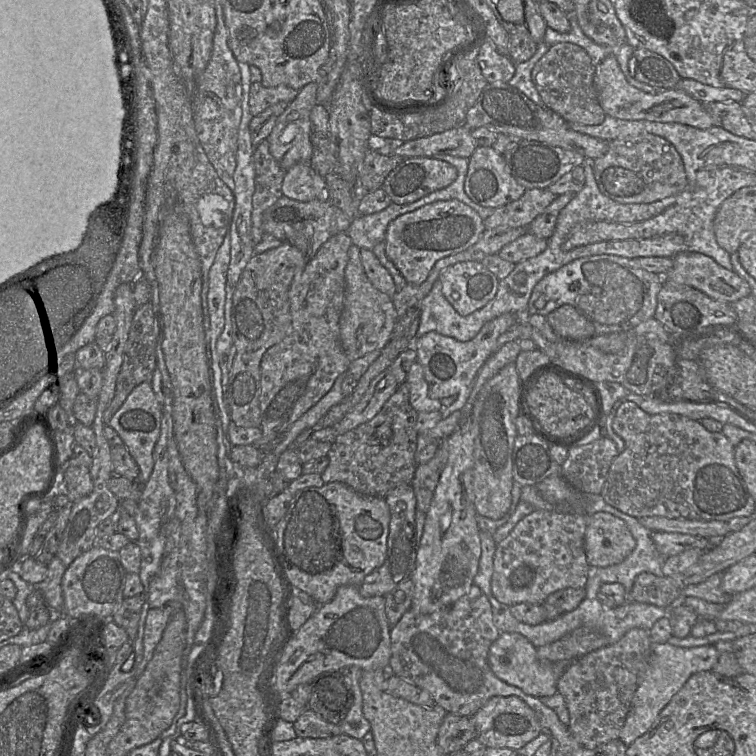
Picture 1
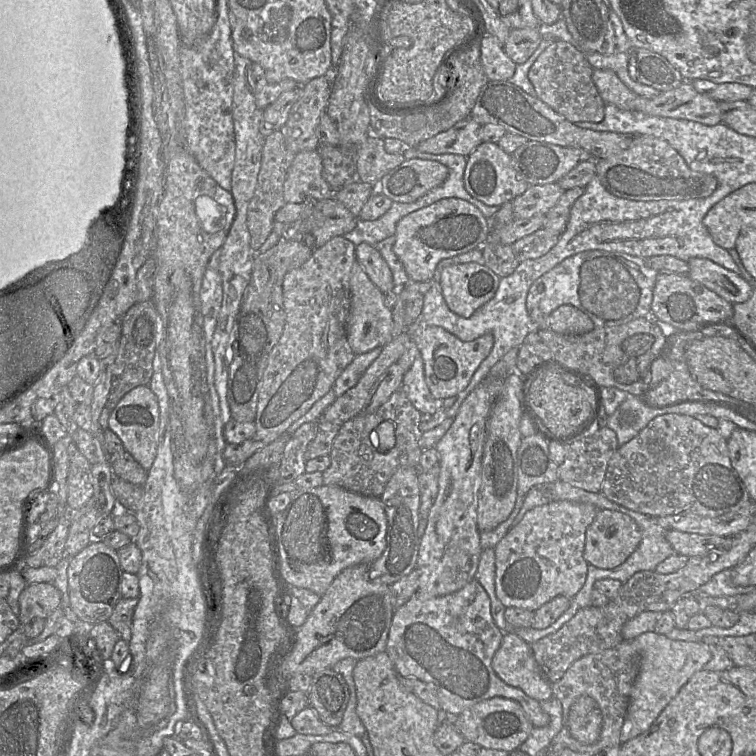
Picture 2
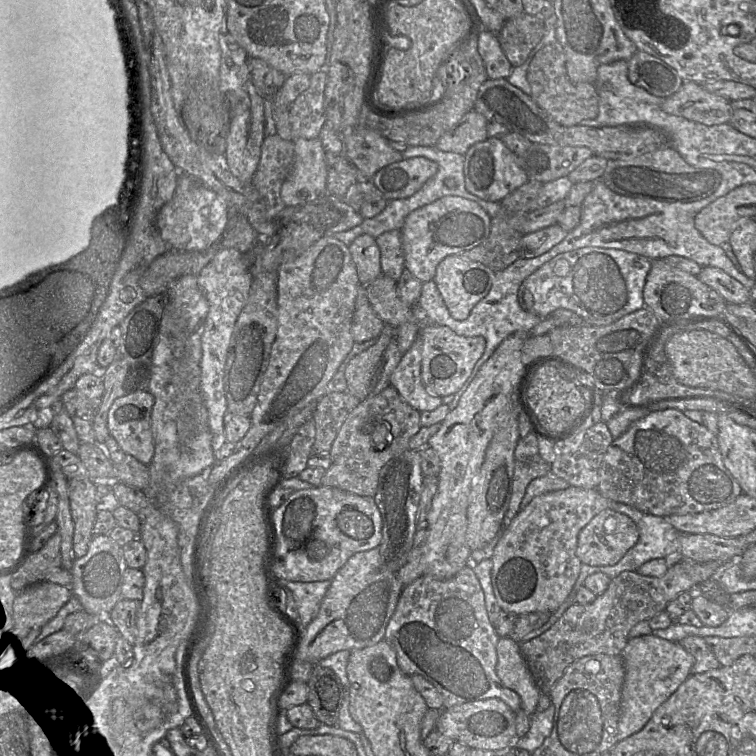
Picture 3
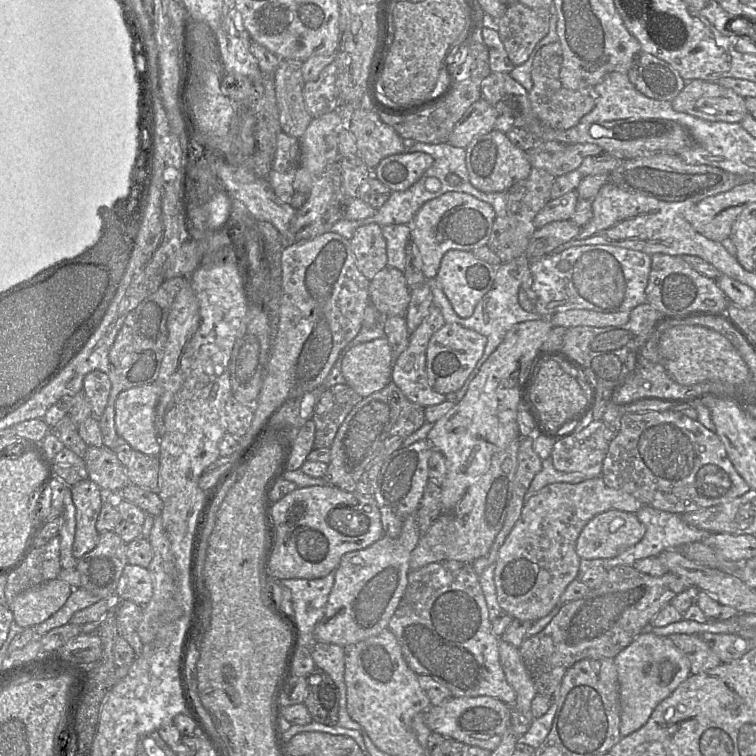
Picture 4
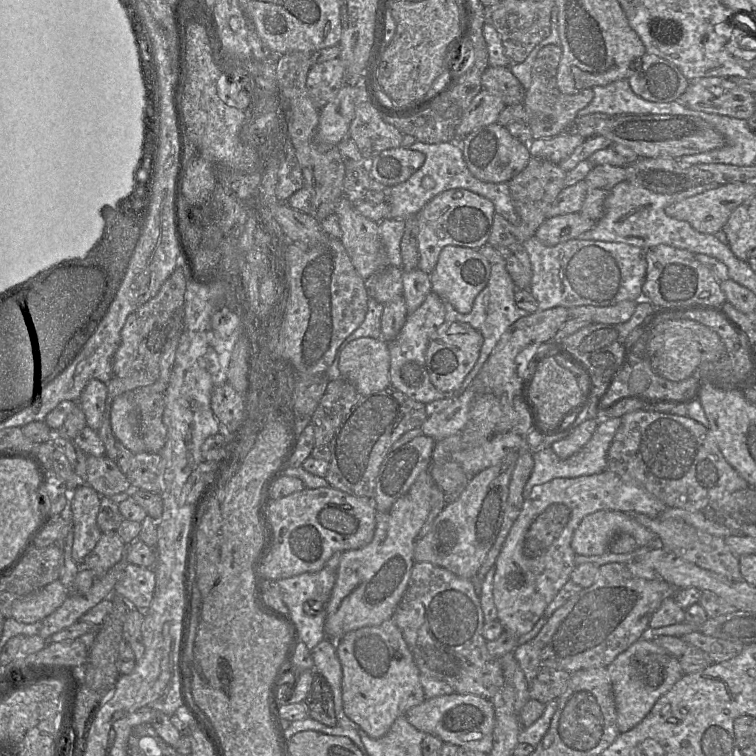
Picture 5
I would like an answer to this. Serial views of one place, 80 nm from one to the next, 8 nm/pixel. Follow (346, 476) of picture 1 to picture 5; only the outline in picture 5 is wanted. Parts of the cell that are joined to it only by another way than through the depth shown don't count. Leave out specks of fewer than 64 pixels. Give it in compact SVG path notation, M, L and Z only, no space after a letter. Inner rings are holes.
M392 385L361 397L328 444L331 459L324 478L330 487L353 496L373 499L380 467L392 445L406 432L420 428L427 417L424 403L411 399Z

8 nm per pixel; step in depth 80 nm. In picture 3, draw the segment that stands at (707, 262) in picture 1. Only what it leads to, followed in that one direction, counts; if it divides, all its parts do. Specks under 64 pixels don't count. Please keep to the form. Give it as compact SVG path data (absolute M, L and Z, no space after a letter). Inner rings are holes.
M702 267L698 278L721 295L729 304L744 304L750 298L750 289L719 268Z

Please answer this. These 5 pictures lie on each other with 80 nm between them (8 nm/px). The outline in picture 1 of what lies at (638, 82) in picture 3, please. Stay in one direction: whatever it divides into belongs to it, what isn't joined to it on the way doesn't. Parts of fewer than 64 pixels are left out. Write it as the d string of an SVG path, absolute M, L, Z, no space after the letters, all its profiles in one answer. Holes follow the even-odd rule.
M645 48L634 49L629 59L629 73L638 81L661 90L675 88L681 79L667 59Z

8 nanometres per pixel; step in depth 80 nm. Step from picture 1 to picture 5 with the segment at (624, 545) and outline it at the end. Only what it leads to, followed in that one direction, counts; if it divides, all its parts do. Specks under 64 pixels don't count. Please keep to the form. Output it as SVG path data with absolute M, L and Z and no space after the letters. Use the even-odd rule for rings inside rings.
M600 510L583 518L573 534L571 547L579 555L602 555L608 551L613 538L621 533L631 535L639 547L659 544L659 538L631 514Z

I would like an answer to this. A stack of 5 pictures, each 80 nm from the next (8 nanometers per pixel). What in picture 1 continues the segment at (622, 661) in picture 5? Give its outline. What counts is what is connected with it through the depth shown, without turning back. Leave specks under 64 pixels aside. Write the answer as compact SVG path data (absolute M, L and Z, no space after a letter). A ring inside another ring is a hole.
M669 642L662 644L652 643L649 668L633 696L629 713L620 733L622 742L629 746L649 731L660 712L687 680L695 673L711 671L717 660L718 652L714 646L685 648L672 645Z

